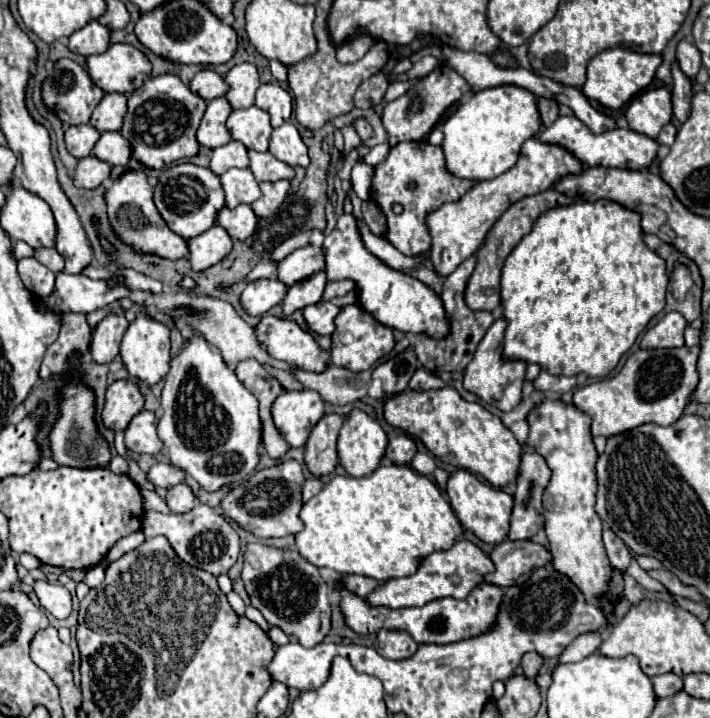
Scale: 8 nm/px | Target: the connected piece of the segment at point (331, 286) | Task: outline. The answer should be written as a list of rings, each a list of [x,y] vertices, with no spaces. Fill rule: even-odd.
[[[340,280],[340,282],[328,282],[324,290],[324,300],[332,300],[334,296],[346,296],[350,290],[356,288],[356,282],[352,280]]]

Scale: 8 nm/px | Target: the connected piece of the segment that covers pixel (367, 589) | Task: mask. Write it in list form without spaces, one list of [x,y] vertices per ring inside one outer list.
[[[342,576],[340,578],[344,582],[344,586],[348,590],[352,590],[354,594],[360,594],[362,598],[366,598],[372,590],[376,590],[382,582],[374,580],[374,578],[366,578],[366,576]]]

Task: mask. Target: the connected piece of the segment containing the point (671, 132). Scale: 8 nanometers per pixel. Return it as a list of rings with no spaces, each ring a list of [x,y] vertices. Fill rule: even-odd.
[[[668,124],[668,126],[664,126],[664,128],[660,130],[656,142],[658,142],[658,144],[664,144],[664,146],[672,146],[674,138],[676,138],[676,126]]]

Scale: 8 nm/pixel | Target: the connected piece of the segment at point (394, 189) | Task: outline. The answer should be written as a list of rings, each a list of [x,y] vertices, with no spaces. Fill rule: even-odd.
[[[426,140],[400,142],[392,146],[388,158],[374,168],[370,200],[380,206],[388,220],[386,228],[388,242],[404,254],[422,254],[428,252],[432,246],[432,236],[426,224],[428,214],[436,212],[442,204],[458,202],[474,184],[476,180],[458,178],[448,172],[444,152],[440,146],[432,146]],[[394,202],[404,206],[404,212],[400,216],[392,214]]]

